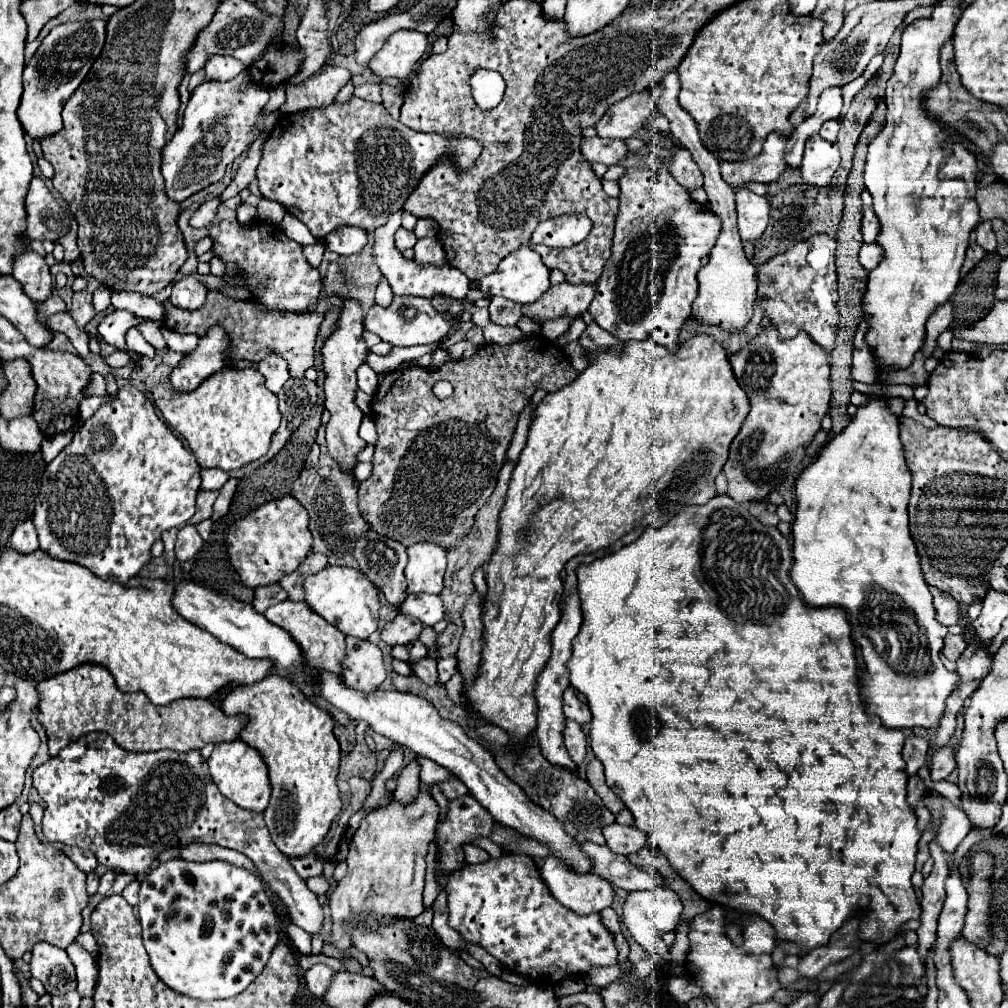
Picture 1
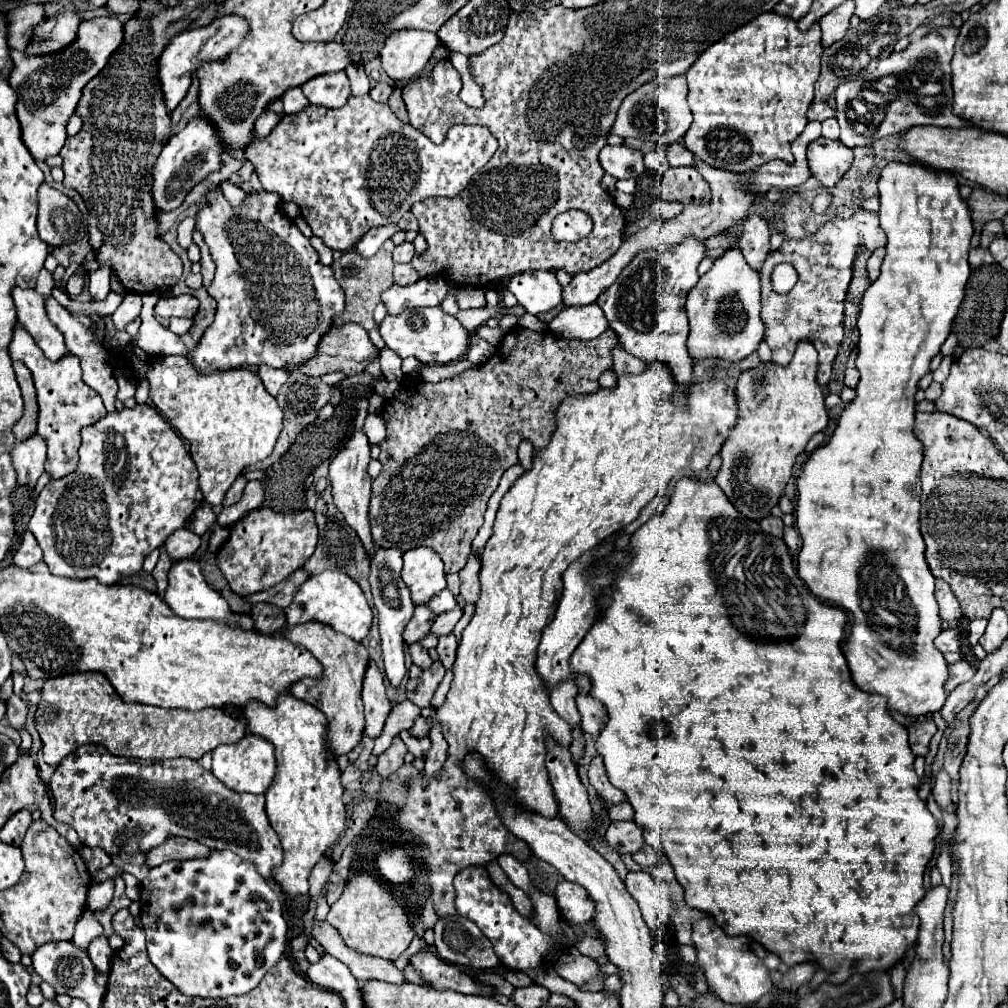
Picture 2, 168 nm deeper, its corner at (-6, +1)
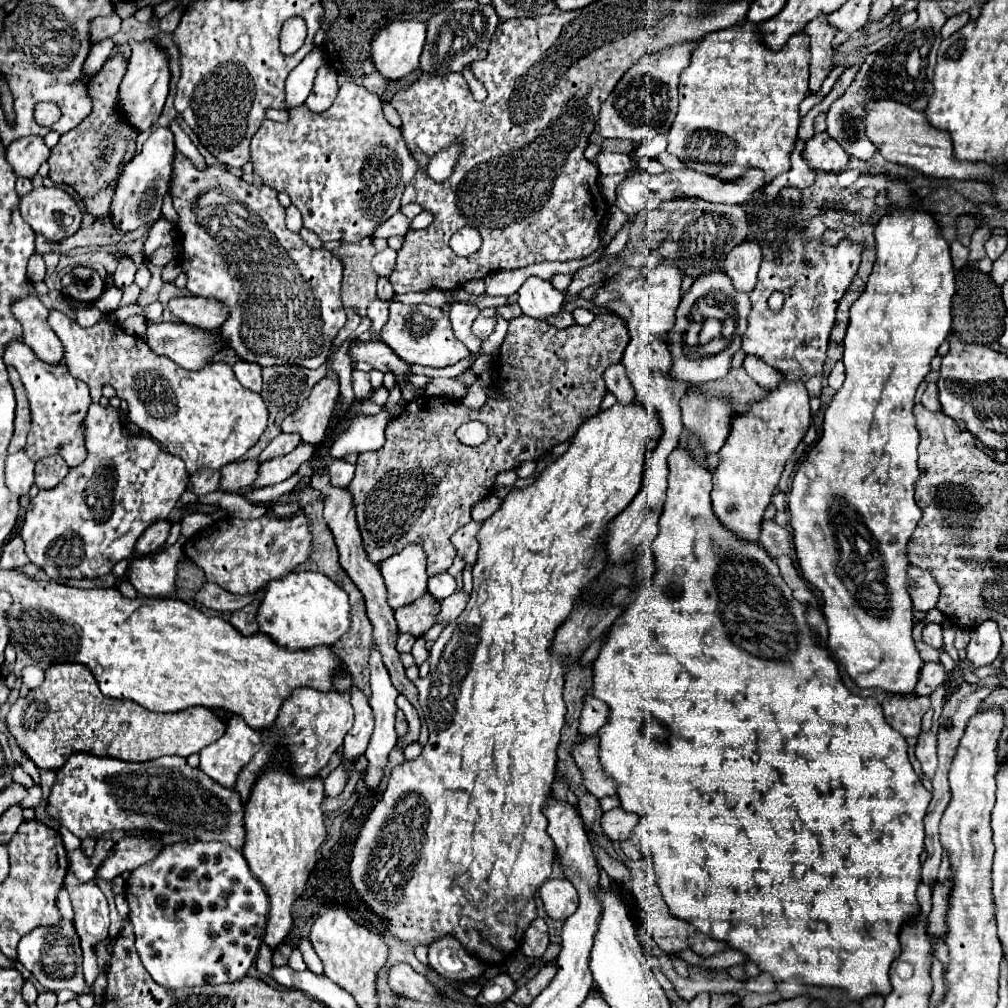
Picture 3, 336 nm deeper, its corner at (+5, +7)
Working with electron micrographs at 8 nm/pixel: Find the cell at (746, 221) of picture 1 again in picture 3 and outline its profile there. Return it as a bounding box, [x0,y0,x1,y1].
[725,239,761,293]

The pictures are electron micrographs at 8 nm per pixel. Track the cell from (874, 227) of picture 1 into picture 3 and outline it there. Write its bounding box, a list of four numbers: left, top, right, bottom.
[741,229,865,397]

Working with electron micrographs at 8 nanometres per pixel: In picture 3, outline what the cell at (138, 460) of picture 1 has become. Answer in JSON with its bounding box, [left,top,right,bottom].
[21,403,189,579]

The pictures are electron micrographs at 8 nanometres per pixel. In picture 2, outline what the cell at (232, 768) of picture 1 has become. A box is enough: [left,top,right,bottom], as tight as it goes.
[212,733,276,795]

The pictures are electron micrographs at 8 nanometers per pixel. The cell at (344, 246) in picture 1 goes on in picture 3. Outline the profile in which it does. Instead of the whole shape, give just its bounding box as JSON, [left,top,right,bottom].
[373,213,411,239]

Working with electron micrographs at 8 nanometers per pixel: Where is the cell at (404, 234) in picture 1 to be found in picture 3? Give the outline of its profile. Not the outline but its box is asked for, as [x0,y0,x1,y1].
[373,247,397,275]

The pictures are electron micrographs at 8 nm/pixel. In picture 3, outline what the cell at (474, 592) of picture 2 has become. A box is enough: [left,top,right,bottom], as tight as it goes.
[451,521,481,565]

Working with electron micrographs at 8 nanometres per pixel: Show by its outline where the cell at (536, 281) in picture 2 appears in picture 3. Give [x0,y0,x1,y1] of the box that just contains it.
[519,275,565,319]

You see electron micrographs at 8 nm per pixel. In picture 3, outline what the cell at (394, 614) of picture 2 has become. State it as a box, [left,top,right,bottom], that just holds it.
[365,643,399,789]

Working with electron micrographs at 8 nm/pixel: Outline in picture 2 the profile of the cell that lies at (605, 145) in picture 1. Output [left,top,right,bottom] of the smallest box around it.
[600,145,644,179]

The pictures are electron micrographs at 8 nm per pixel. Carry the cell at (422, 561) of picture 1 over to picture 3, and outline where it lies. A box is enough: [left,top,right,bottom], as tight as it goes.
[379,545,427,609]

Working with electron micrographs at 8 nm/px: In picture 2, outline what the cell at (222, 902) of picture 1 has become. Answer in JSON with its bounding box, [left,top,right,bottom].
[140,851,286,997]

